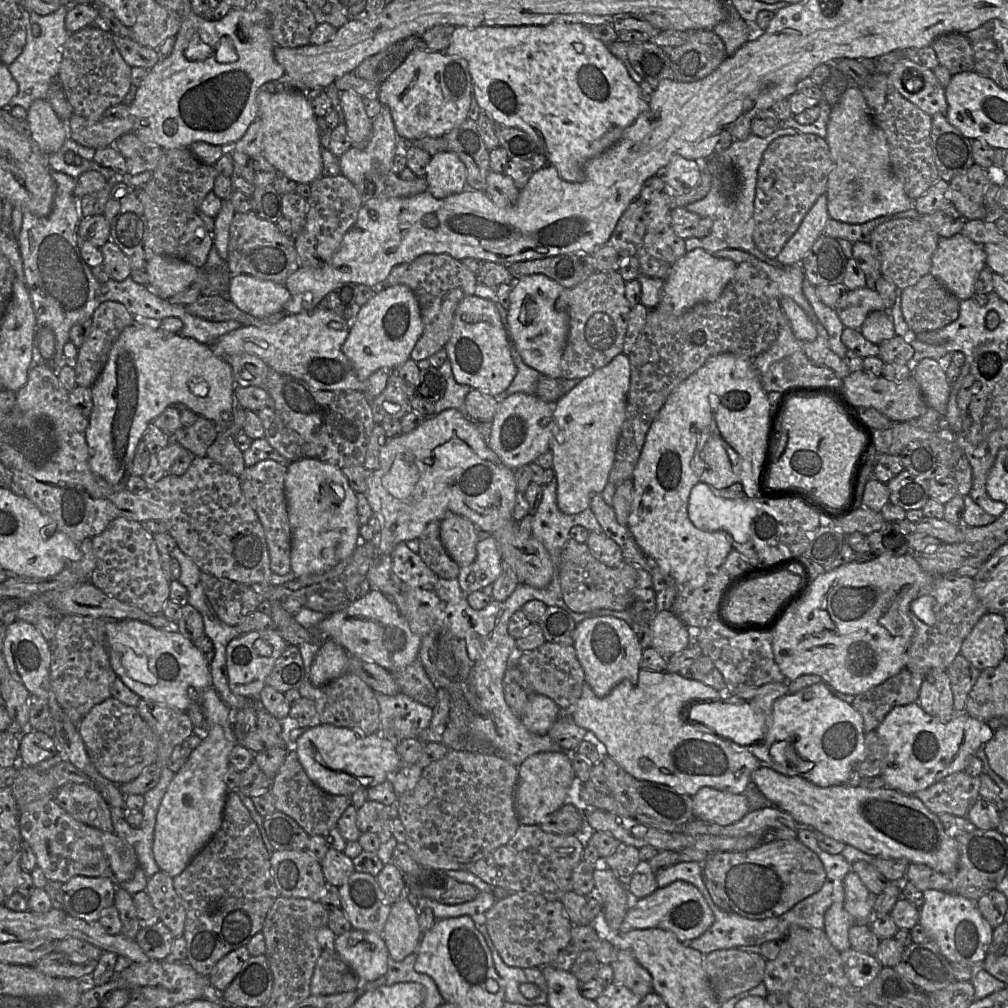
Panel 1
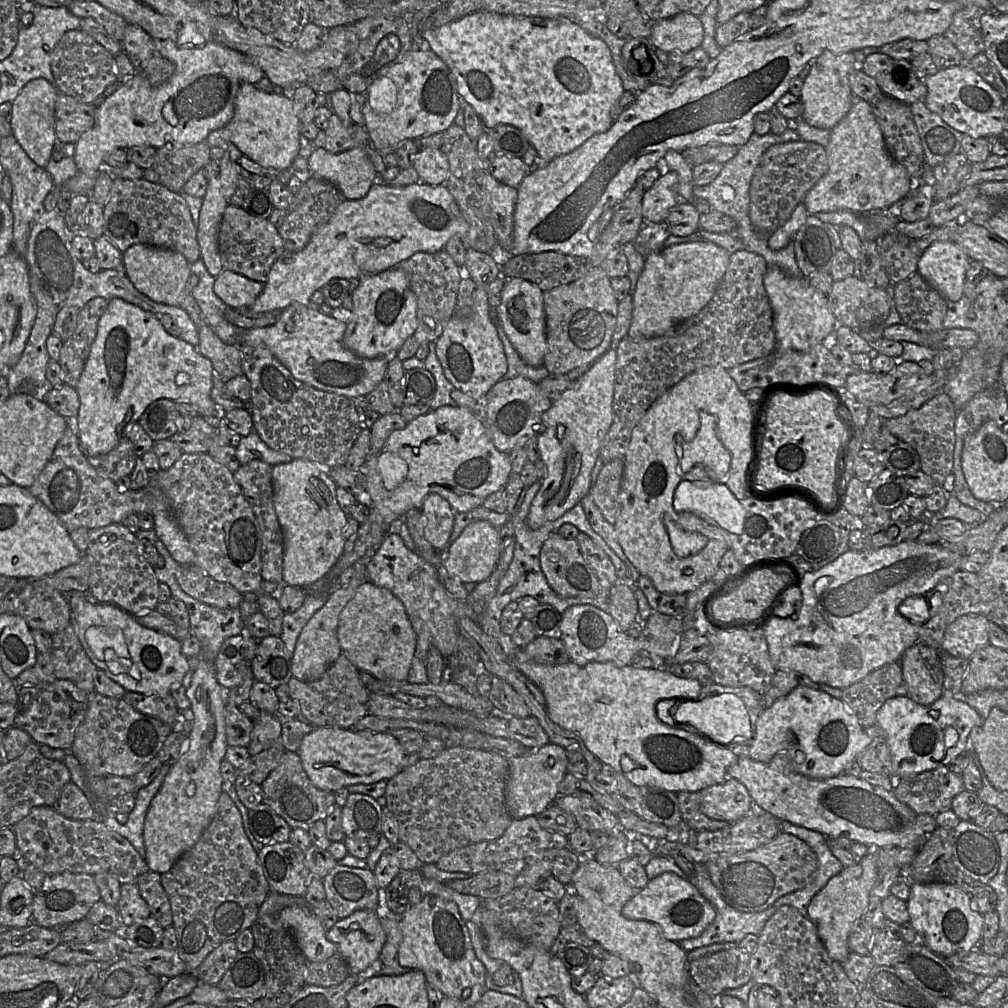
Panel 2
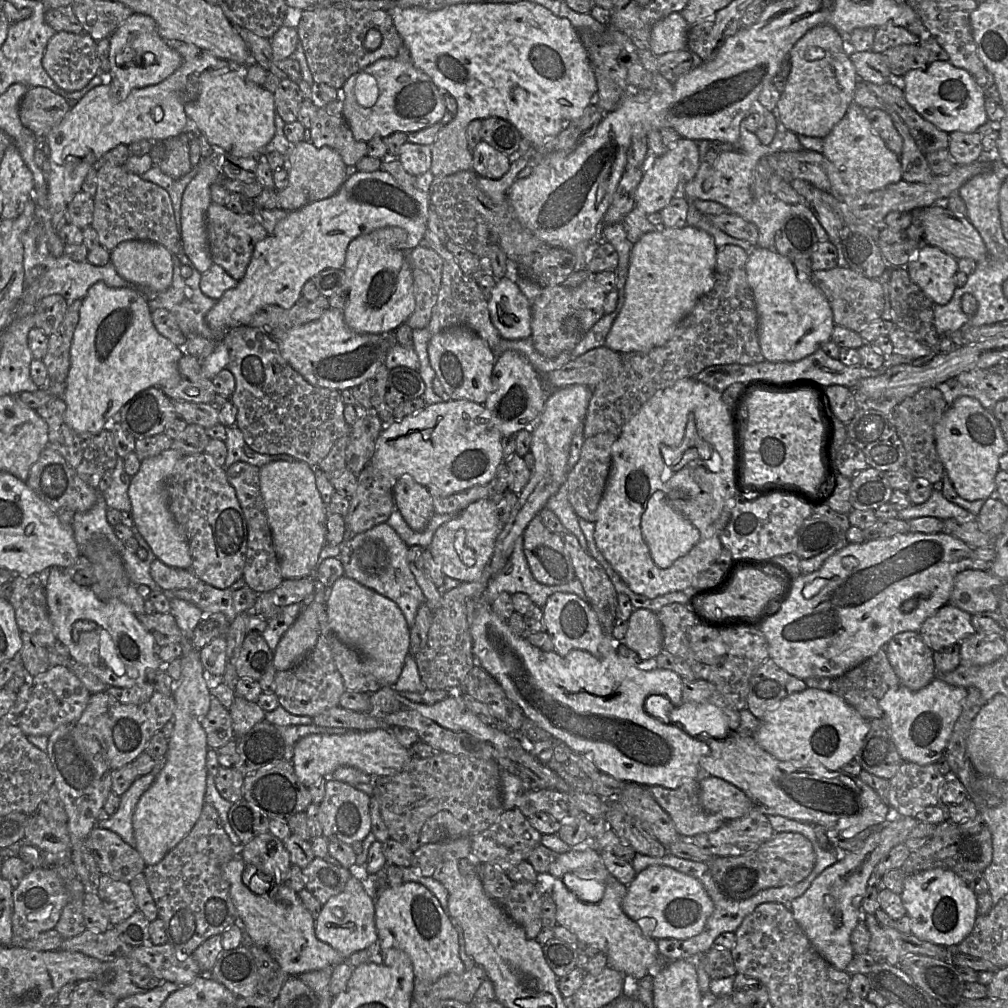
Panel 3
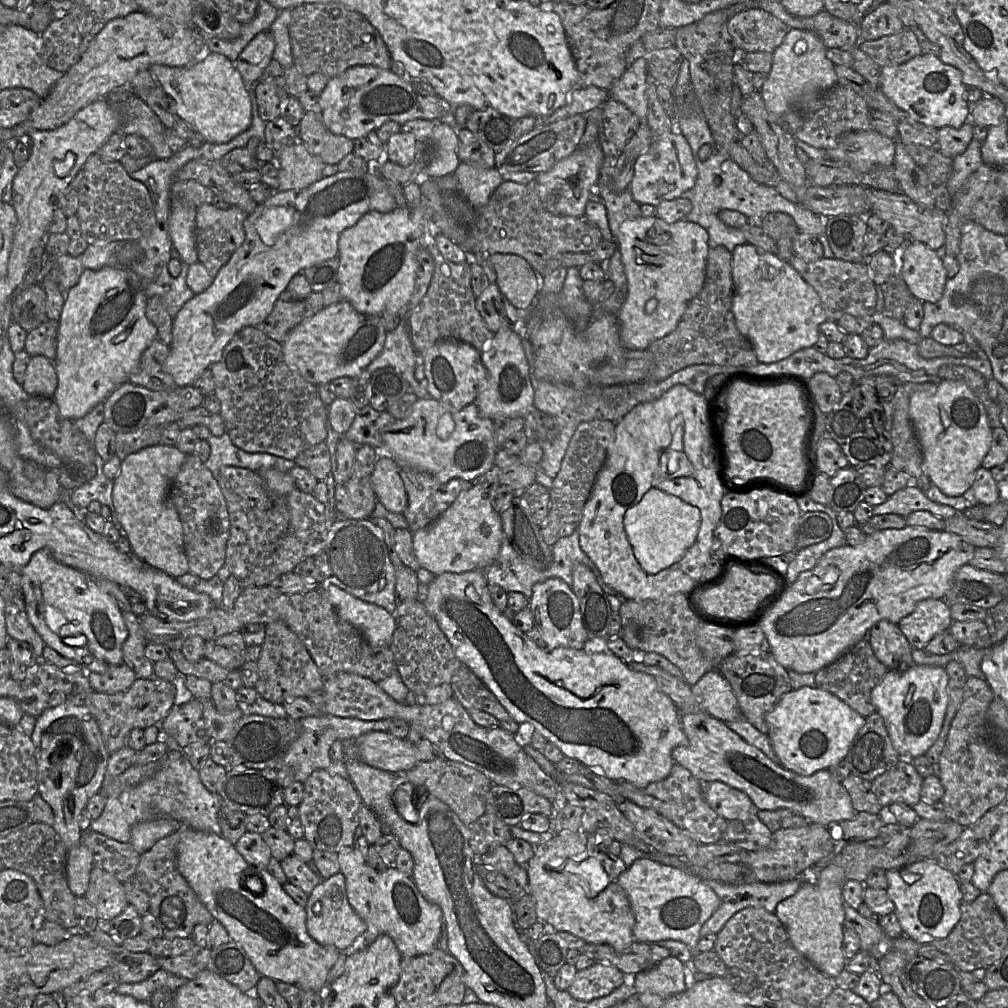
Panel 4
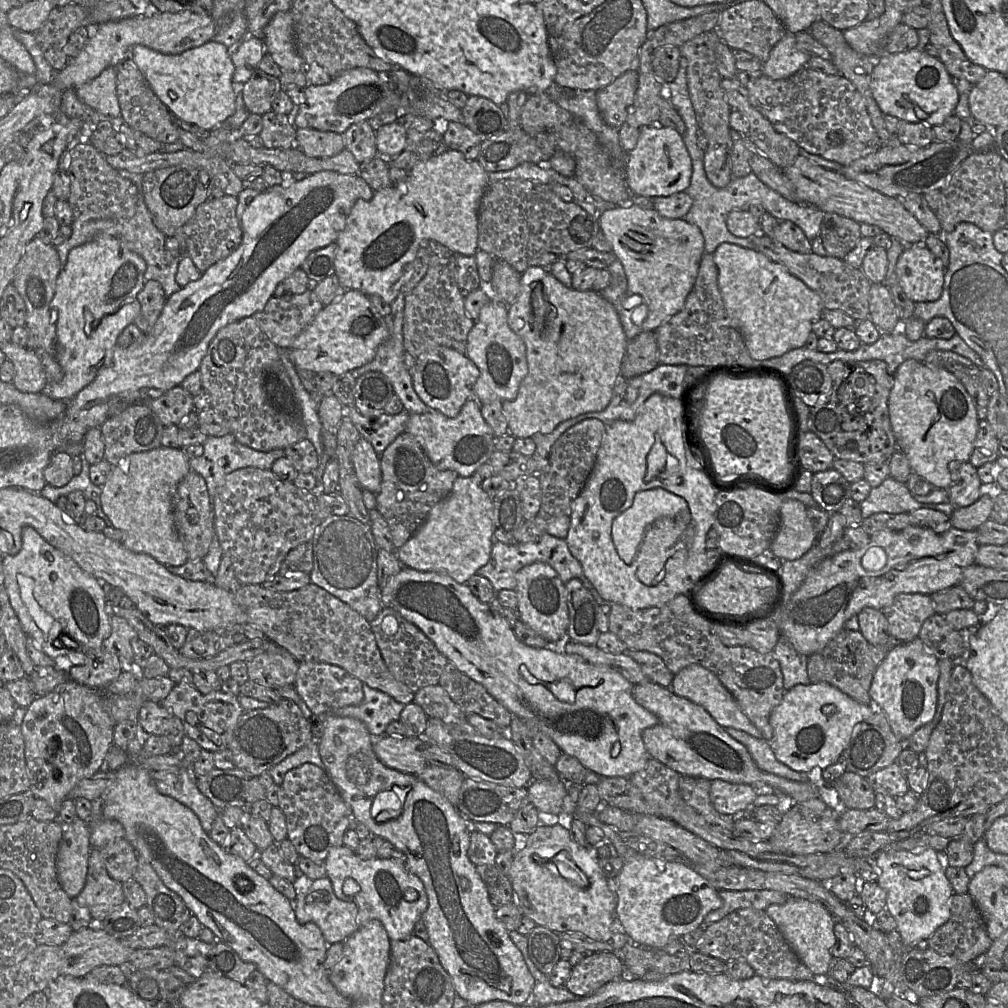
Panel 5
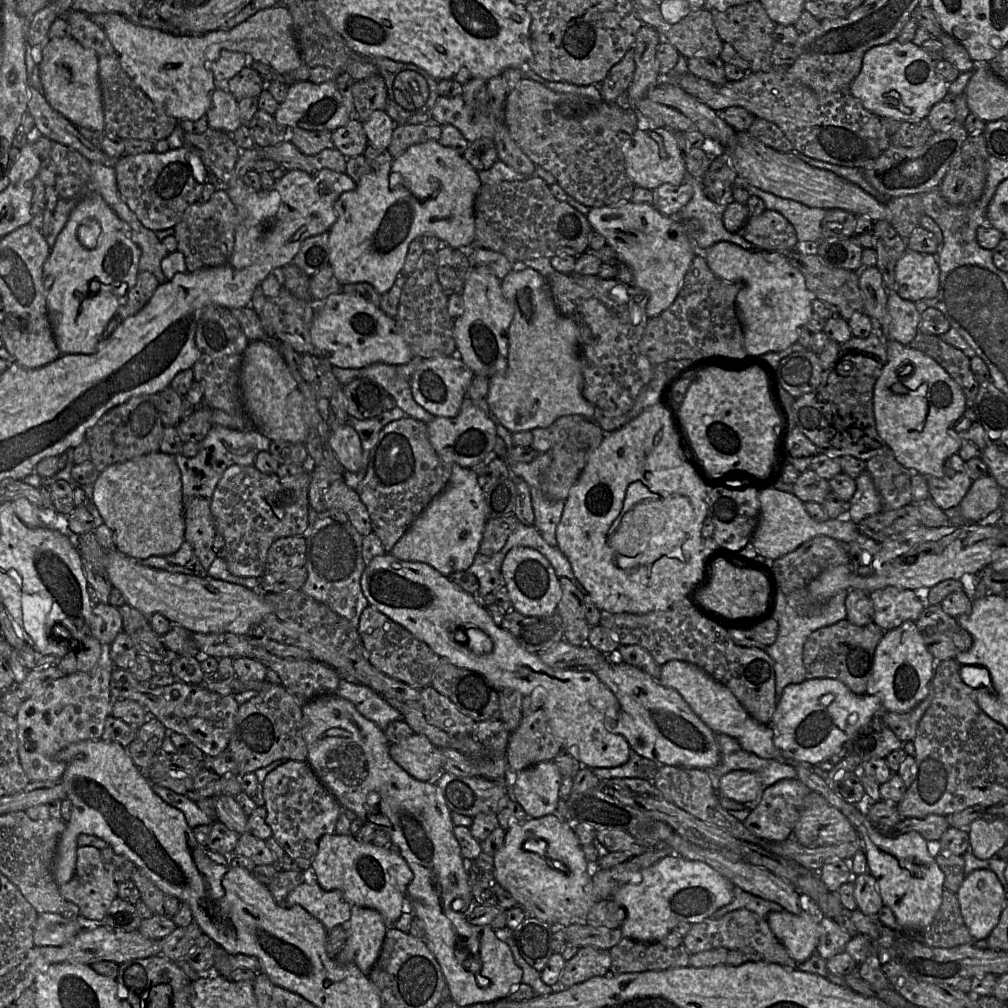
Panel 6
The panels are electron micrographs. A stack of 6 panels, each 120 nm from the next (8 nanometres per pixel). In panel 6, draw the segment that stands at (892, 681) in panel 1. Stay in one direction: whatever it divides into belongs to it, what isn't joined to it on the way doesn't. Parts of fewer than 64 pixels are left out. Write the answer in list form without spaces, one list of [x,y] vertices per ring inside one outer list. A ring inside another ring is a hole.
[[[847,618],[815,630],[808,637],[803,647],[806,679],[837,679],[852,692],[865,694],[873,673],[876,647],[885,632],[875,622],[865,626],[858,626],[851,623]]]

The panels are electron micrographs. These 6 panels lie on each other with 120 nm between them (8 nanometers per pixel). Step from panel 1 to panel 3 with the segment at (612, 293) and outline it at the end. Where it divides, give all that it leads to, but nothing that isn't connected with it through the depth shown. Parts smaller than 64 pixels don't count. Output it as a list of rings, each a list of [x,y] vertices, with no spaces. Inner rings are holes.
[[[591,275],[576,288],[568,288],[563,285],[543,287],[539,296],[532,301],[531,341],[534,348],[547,358],[554,358],[562,352],[572,350],[582,337],[605,315],[604,303],[607,291],[599,285]]]

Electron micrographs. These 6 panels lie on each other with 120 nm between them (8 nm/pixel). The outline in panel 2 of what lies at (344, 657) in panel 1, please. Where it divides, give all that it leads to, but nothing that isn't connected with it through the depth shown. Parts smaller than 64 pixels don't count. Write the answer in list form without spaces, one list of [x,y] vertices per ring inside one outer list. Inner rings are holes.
[[[357,572],[351,577],[348,585],[336,587],[328,596],[326,603],[310,618],[303,627],[297,639],[292,656],[292,674],[295,678],[304,681],[315,681],[324,674],[342,654],[337,638],[339,615],[342,609],[354,596],[356,588],[362,584]]]

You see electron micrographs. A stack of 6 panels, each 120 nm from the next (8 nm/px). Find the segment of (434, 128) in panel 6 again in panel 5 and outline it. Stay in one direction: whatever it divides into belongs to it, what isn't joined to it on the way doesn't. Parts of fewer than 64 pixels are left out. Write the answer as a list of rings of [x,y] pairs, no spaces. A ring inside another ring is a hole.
[[[435,129],[424,132],[406,131],[407,140],[403,151],[387,159],[389,166],[409,172],[416,164],[430,159],[442,147],[442,135]]]

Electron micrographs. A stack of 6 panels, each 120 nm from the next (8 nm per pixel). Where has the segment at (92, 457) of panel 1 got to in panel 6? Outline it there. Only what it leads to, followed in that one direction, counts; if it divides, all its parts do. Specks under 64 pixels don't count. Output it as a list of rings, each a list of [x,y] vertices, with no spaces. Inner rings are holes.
[[[87,193],[85,197],[77,201],[75,207],[71,211],[68,221],[64,228],[61,230],[56,238],[54,245],[51,248],[50,254],[47,260],[43,264],[43,289],[44,296],[46,299],[46,305],[48,310],[48,317],[50,325],[54,334],[54,338],[58,349],[61,354],[92,354],[99,342],[103,339],[104,330],[109,323],[109,321],[115,316],[116,311],[120,305],[122,305],[126,300],[129,291],[135,286],[137,281],[137,276],[139,274],[138,265],[141,256],[141,251],[139,247],[131,238],[131,233],[126,224],[114,213],[114,211],[107,205],[107,203],[102,199],[98,193]],[[87,220],[95,221],[99,224],[101,228],[101,233],[98,237],[98,244],[93,249],[86,249],[81,245],[77,238],[77,228],[80,224]]]

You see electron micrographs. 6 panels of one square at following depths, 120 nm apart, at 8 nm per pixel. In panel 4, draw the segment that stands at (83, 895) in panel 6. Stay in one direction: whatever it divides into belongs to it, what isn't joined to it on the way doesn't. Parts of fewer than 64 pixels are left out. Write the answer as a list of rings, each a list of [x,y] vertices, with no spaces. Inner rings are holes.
[[[94,865],[84,897],[96,909],[99,919],[110,922],[129,904],[123,883]]]

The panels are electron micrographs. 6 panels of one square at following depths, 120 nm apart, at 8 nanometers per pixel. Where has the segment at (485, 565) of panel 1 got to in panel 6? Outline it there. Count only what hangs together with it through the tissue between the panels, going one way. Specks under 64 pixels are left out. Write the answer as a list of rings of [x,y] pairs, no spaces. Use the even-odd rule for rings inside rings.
[[[453,464],[445,489],[414,520],[390,552],[395,558],[430,565],[445,577],[467,571],[479,553],[486,506],[478,477],[470,468]]]

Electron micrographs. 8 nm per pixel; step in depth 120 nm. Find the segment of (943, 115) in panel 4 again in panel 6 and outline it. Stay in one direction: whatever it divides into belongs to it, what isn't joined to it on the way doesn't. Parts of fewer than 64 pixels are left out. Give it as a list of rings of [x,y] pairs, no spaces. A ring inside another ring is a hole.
[[[895,39],[887,44],[872,47],[864,54],[861,70],[848,88],[864,108],[880,118],[919,122],[927,118],[936,103],[947,97],[949,84],[937,73],[931,57],[921,46],[913,42],[900,43]]]

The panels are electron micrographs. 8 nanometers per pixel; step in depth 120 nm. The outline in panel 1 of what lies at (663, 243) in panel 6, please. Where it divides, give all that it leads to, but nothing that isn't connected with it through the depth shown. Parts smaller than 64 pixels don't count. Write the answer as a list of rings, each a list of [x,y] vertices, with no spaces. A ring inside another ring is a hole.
[[[701,248],[687,252],[675,262],[665,278],[657,309],[664,313],[679,315],[697,304],[716,301],[732,279],[736,266],[732,260],[716,257]]]

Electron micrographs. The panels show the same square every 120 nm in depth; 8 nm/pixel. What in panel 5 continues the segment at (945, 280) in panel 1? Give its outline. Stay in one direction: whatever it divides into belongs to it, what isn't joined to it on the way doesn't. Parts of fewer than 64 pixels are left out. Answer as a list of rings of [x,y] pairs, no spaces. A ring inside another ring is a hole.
[[[923,244],[906,245],[896,271],[901,288],[914,302],[932,302],[941,296],[945,268]]]

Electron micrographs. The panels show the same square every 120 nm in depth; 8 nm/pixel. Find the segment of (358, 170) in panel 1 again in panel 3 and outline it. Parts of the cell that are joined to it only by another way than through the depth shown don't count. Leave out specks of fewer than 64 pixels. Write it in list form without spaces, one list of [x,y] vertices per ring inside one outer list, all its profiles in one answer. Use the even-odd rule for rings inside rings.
[[[308,140],[294,144],[286,158],[288,185],[278,191],[278,207],[294,211],[306,204],[326,199],[334,195],[348,177],[351,169],[344,163],[340,154],[330,147],[316,147]]]

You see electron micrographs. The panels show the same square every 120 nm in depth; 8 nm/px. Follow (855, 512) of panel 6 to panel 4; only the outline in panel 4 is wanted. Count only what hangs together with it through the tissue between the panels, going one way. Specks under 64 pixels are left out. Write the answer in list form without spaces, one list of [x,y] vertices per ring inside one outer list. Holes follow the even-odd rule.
[[[911,480],[906,488],[888,496],[884,503],[873,506],[874,515],[897,514],[906,518],[915,511],[927,511],[944,520],[957,514],[954,508],[931,501]]]

